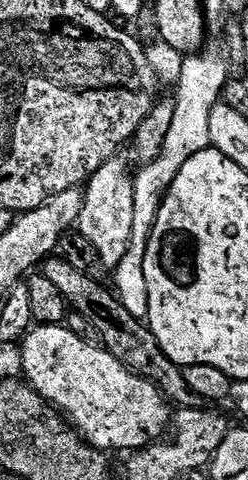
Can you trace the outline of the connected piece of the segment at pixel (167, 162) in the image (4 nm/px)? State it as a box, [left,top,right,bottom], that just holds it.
[113,53,229,320]

